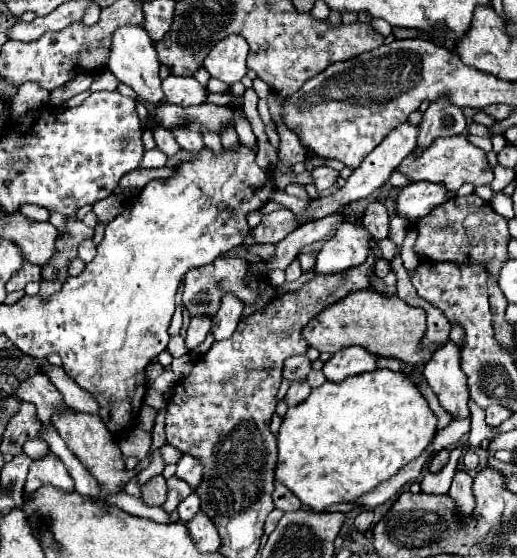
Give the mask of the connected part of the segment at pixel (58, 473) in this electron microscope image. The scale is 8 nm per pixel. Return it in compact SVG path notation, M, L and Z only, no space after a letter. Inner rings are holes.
M51 451L41 459L33 459L29 475L27 475L27 483L25 483L25 493L29 495L37 487L43 487L43 485L53 485L63 491L73 491L71 475L67 473L63 461Z

